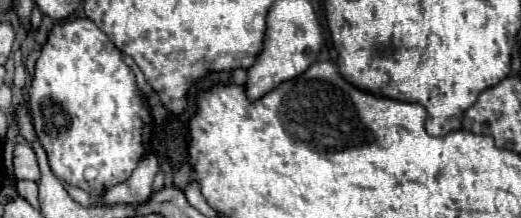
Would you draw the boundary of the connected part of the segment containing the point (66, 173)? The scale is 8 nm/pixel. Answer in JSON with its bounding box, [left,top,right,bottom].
[28,17,152,197]

